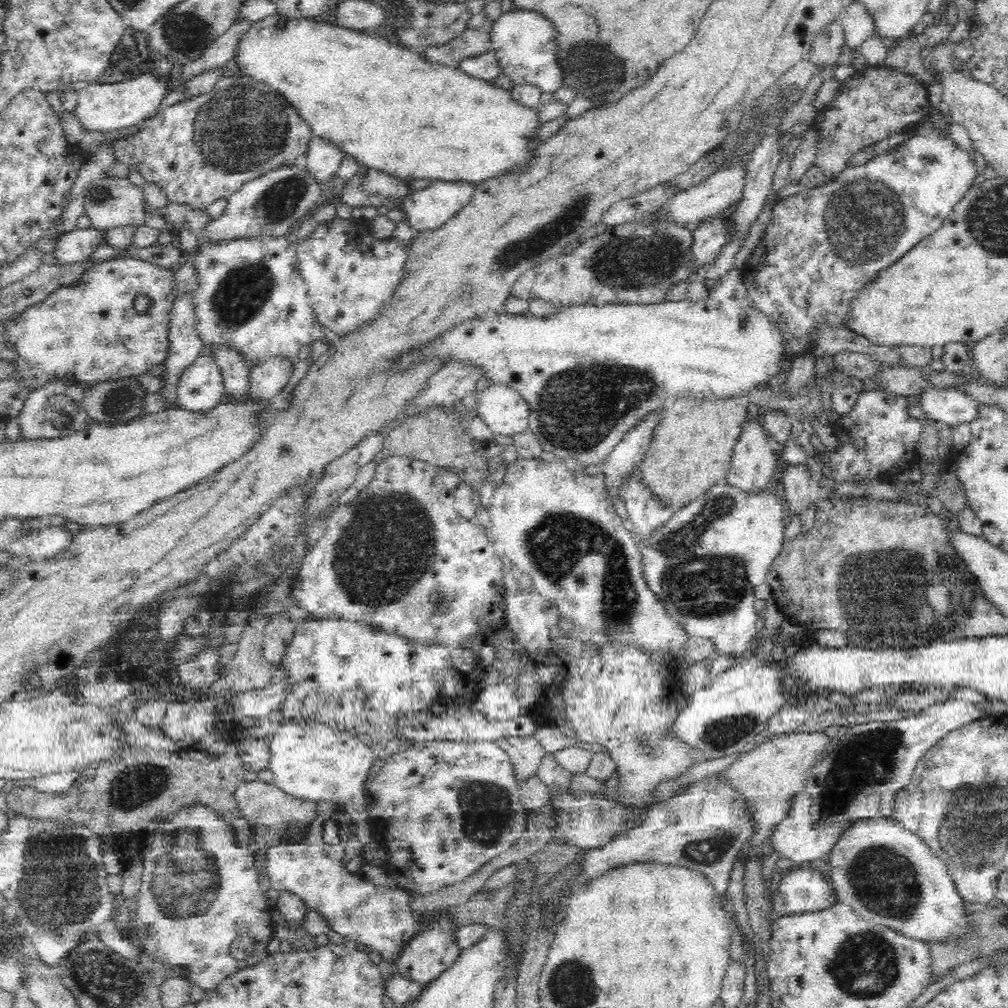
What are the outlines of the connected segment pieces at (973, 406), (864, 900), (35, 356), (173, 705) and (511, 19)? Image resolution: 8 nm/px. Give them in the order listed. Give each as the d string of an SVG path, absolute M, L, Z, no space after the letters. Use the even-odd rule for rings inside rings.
M954 387L928 388L919 396L919 405L924 412L924 418L938 420L950 427L976 420L981 404L982 402L972 398L968 393Z
M890 817L860 818L841 831L836 844L825 859L832 867L830 880L835 896L851 906L862 918L892 927L916 940L954 940L966 932L964 900L958 894L945 863L913 832Z
M120 256L92 266L78 282L58 288L42 304L28 308L16 321L5 326L5 332L15 324L23 328L22 334L13 343L5 341L18 354L12 362L17 365L19 384L31 393L55 379L78 381L86 388L90 384L110 379L138 378L152 372L154 367L164 363L170 350L169 324L177 296L178 289L172 269L165 270L147 261ZM138 296L146 296L151 300L151 307L143 313L139 313L134 307Z
M212 697L197 701L172 701L167 703L165 716L160 726L164 736L174 742L194 744L210 732L216 715Z
M514 9L502 13L487 27L491 36L491 50L501 66L501 74L509 77L514 85L534 84L544 93L553 93L564 87L566 74L559 65L558 32L550 20L534 10Z

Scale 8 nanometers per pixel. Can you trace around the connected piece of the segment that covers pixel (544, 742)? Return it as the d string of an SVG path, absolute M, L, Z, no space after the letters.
M540 726L534 733L534 737L540 742L540 745L547 753L553 754L553 752L558 750L574 746L577 748L584 748L584 750L590 750L593 754L598 752L608 754L608 750L602 745L580 741L572 732L567 732L565 729L561 729L557 726Z

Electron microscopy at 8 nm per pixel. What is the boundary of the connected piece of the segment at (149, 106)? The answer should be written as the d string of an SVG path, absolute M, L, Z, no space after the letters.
M153 72L141 74L138 78L122 80L122 82L112 82L112 84L89 83L78 93L74 116L88 131L108 132L128 128L142 123L147 118L152 118L173 85L169 76L157 76Z

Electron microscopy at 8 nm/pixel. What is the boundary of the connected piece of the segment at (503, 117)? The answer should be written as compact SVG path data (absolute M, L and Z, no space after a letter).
M276 13L266 18L257 20L240 39L240 48L235 56L234 63L238 65L239 73L251 74L252 78L260 82L270 84L272 88L279 90L290 102L304 114L303 119L312 127L313 136L330 138L332 142L340 145L346 155L350 155L364 168L375 168L384 171L402 180L414 182L418 178L430 181L464 181L474 185L482 180L490 180L502 176L519 177L522 173L529 173L532 165L535 165L535 150L541 142L534 141L536 132L540 128L538 120L538 107L530 108L520 104L511 91L492 85L492 81L484 78L476 78L475 75L466 74L459 67L452 67L440 62L428 60L419 50L410 50L398 43L390 44L384 37L363 34L360 30L347 29L330 22L317 22L311 17L291 19L290 17Z

